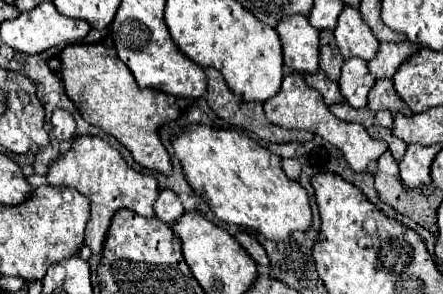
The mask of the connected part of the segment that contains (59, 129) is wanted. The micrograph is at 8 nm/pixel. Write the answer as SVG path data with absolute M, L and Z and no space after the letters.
M56 109L52 115L52 133L58 141L70 141L74 137L76 131L76 121L74 117L64 111L64 109Z

